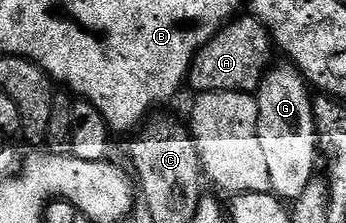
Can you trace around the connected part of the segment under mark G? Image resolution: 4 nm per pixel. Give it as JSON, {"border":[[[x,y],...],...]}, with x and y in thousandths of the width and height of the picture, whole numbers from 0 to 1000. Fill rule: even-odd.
{"border":[[[824,291],[772,314],[740,408],[746,605],[783,857],[801,888],[847,897],[913,789],[908,722],[925,709],[925,605],[908,552],[899,390],[847,291]]]}

